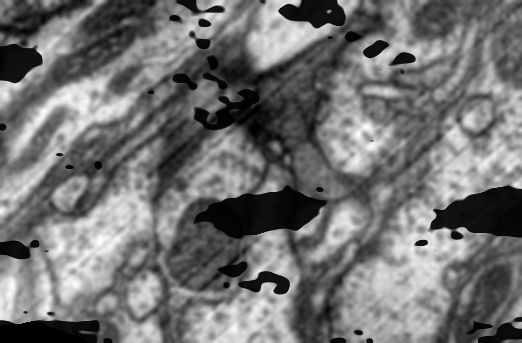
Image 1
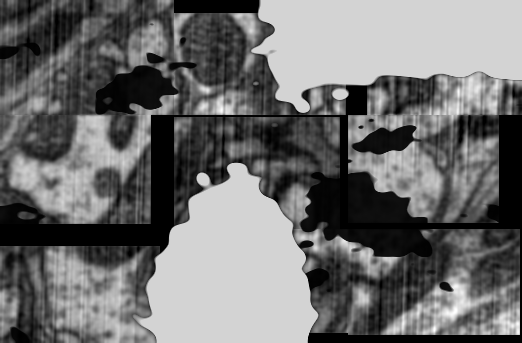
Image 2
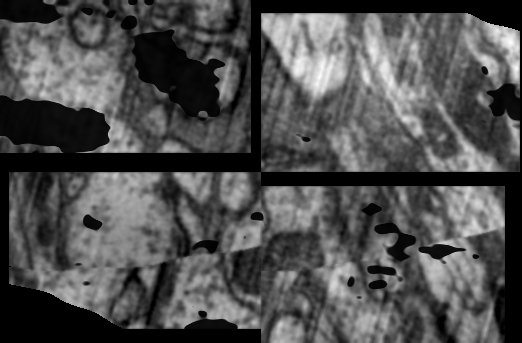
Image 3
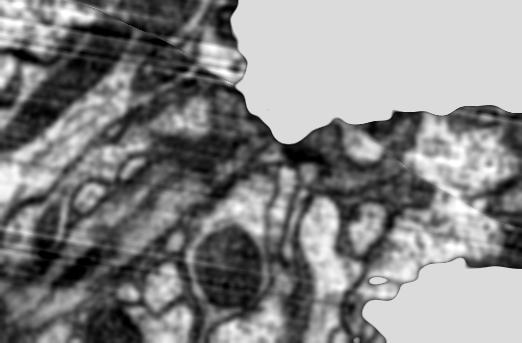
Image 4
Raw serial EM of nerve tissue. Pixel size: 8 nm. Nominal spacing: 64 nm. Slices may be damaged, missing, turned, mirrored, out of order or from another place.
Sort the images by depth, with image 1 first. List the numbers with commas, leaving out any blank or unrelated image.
1, 3, 4, 2

